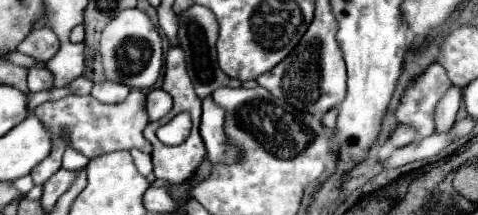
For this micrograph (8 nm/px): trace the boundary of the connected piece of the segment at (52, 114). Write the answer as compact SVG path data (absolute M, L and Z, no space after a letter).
M131 89L129 97L117 105L99 103L91 95L67 95L59 101L47 101L35 109L35 117L45 125L51 133L51 153L39 165L33 167L31 177L35 183L45 183L57 169L62 167L65 149L71 145L85 157L93 159L111 151L131 151L139 149L143 153L151 153L151 143L143 137L143 129L149 123L145 111L145 93L139 89Z

